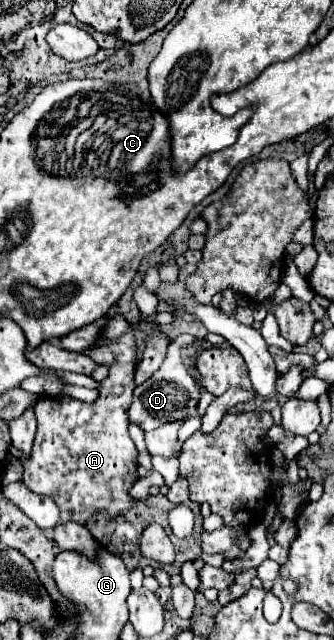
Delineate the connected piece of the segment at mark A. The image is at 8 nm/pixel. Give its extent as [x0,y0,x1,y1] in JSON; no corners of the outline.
[23,313,139,525]

